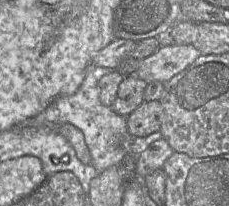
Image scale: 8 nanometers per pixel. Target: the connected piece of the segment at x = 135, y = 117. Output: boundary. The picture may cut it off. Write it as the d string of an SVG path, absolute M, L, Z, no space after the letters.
M160 100L144 101L127 117L130 137L145 137L160 131L162 125L162 104Z

